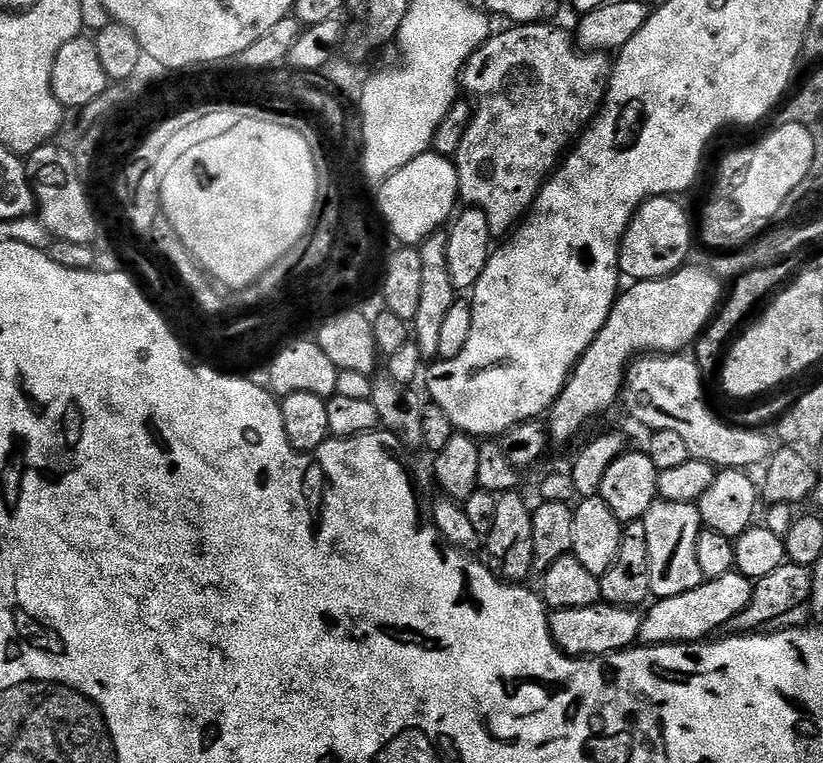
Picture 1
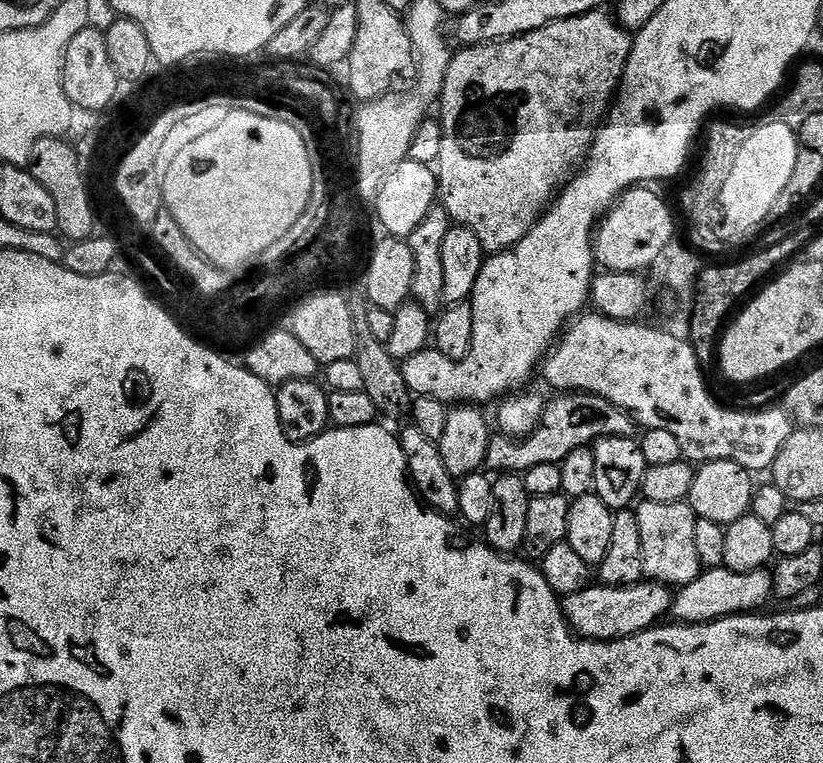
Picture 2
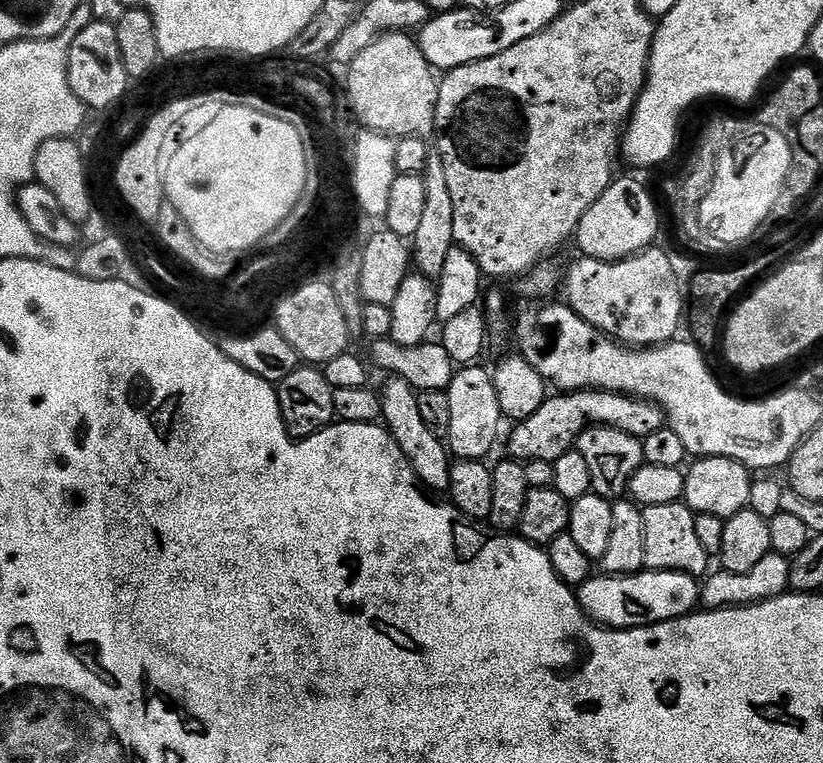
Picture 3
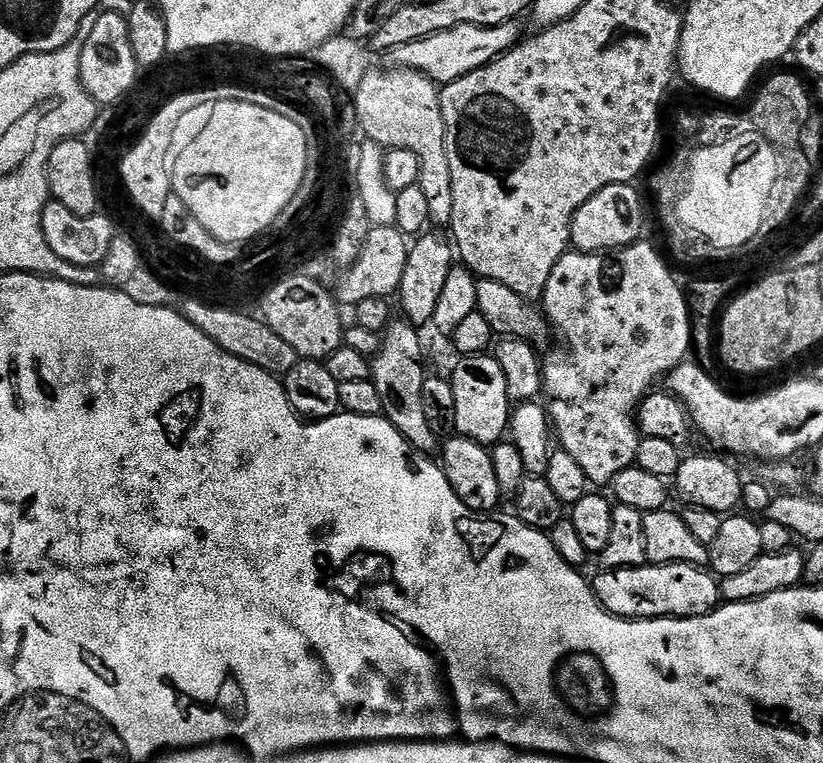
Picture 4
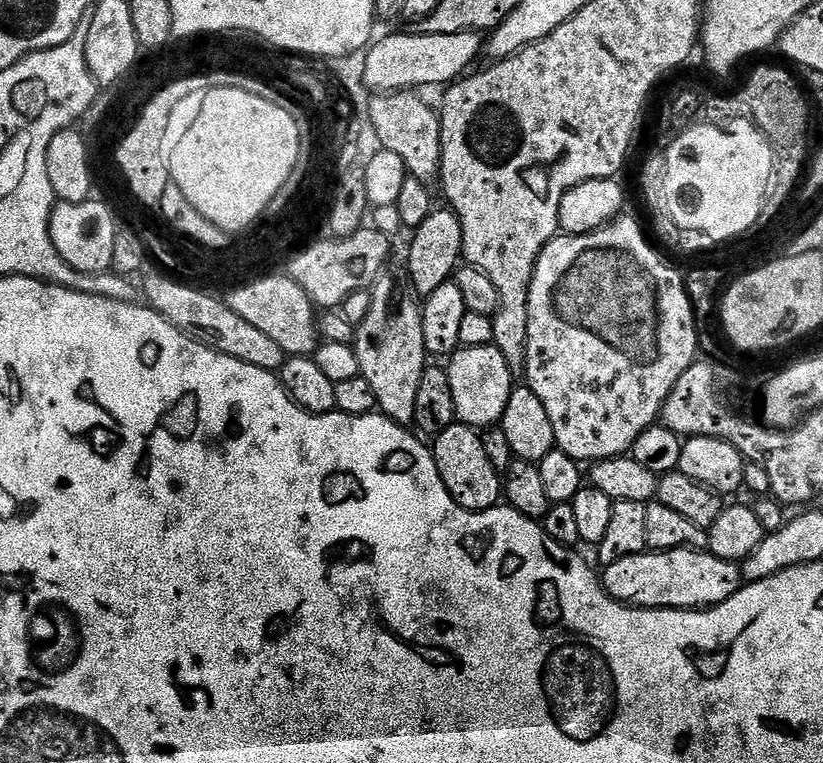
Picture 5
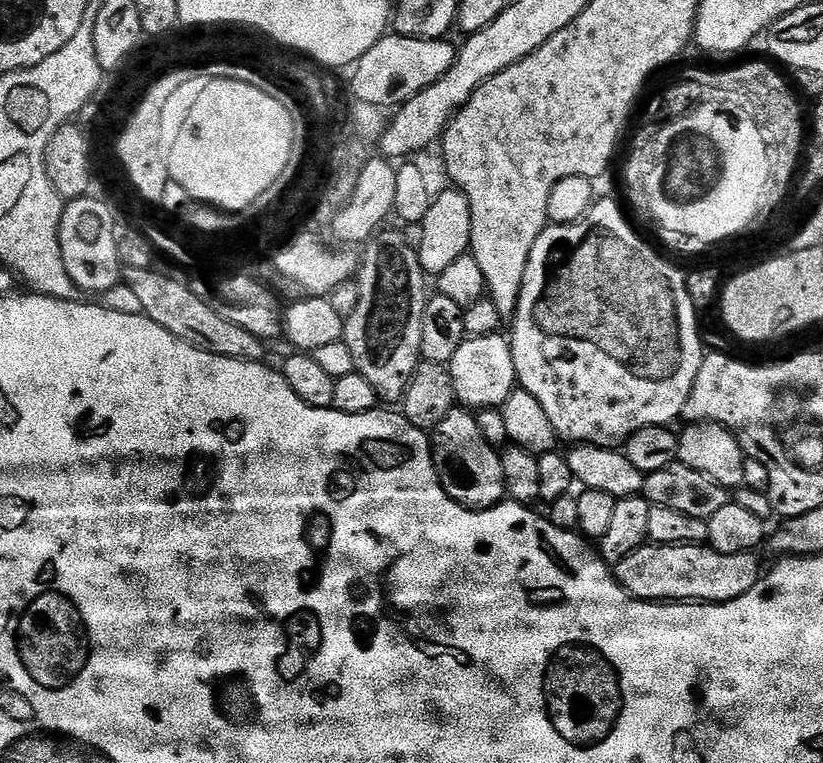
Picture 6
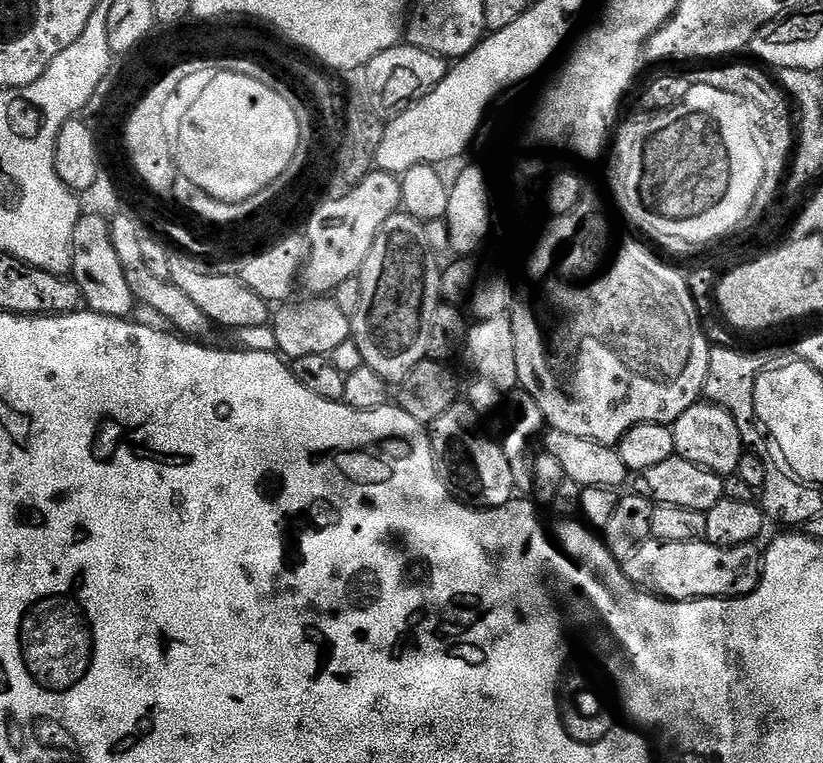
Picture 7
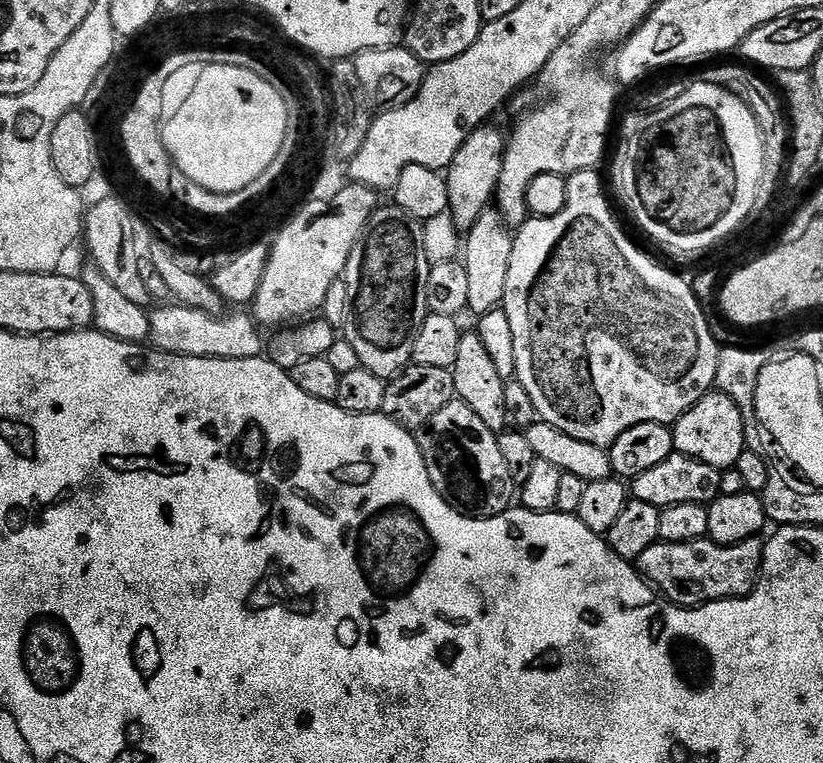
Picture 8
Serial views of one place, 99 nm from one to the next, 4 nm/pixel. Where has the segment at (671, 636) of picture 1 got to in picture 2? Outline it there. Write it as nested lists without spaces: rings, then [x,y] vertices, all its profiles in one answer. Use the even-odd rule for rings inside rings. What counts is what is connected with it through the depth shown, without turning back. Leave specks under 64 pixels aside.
[[[710,568],[701,571],[694,582],[684,585],[672,597],[671,619],[678,624],[709,624],[727,616],[755,613],[774,596],[774,576],[771,571],[759,568],[738,574],[729,568]]]

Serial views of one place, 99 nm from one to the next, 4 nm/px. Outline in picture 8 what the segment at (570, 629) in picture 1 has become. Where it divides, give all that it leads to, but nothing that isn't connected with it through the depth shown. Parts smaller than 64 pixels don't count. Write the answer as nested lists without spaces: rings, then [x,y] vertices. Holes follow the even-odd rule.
[[[707,538],[694,542],[658,542],[645,550],[638,571],[661,596],[681,606],[699,606],[714,600],[734,600],[748,596],[760,578],[764,561],[764,540],[753,538],[737,544],[716,544]]]

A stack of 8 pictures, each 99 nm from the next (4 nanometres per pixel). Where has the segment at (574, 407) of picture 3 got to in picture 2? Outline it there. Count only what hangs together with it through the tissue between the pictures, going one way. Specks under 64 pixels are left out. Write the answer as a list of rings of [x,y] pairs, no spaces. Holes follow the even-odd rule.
[[[591,392],[560,394],[557,400],[544,410],[544,423],[524,440],[511,440],[503,434],[493,435],[488,447],[487,467],[496,474],[527,474],[535,468],[559,466],[574,450],[595,445],[606,436],[632,438],[637,435],[638,425],[627,412],[616,408],[609,400],[593,396]]]

